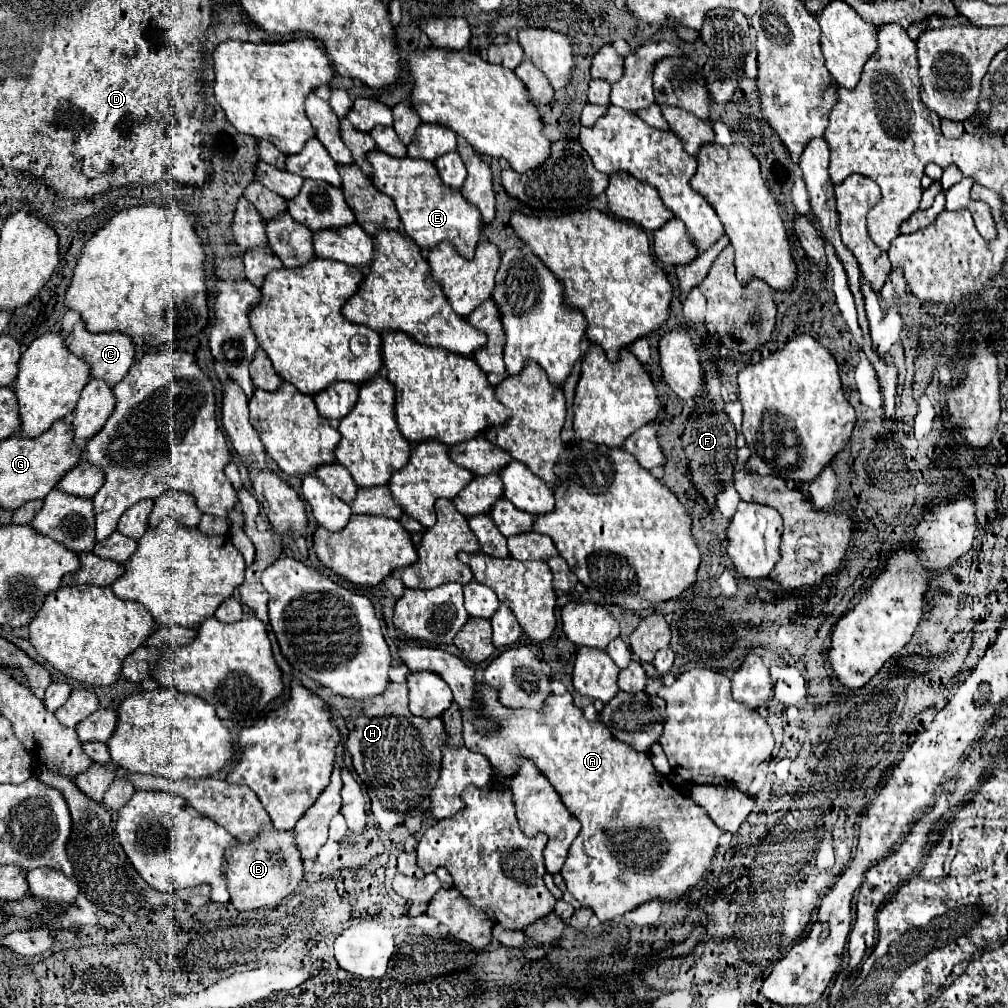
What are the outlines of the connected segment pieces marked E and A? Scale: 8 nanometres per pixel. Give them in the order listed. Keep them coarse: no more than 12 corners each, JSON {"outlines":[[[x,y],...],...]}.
{"outlines":[[[368,154],[420,246],[472,260],[484,222],[434,162]],[[568,692],[464,746],[532,760],[580,820],[560,874],[600,922],[678,900],[722,830]]]}

